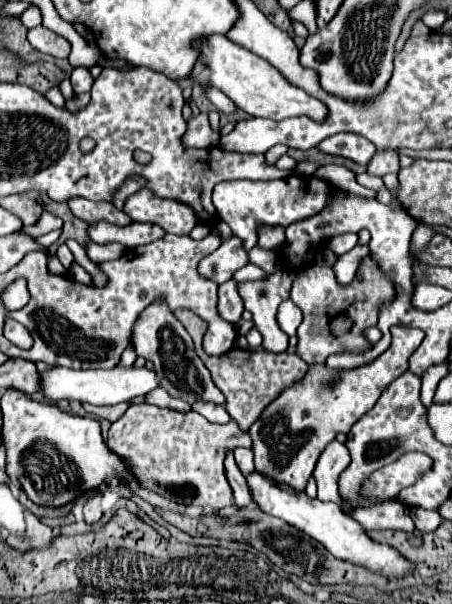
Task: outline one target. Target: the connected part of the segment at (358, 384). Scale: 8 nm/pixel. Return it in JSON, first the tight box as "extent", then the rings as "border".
{"extent":[251,327,421,491],"border":[[[393,327],[389,349],[373,363],[351,371],[329,371],[325,365],[311,365],[309,373],[297,385],[285,389],[251,425],[255,471],[263,477],[285,483],[295,491],[305,491],[319,453],[335,433],[349,433],[351,425],[363,417],[379,399],[385,385],[407,371],[407,361],[421,343],[421,331],[409,327]]]}

